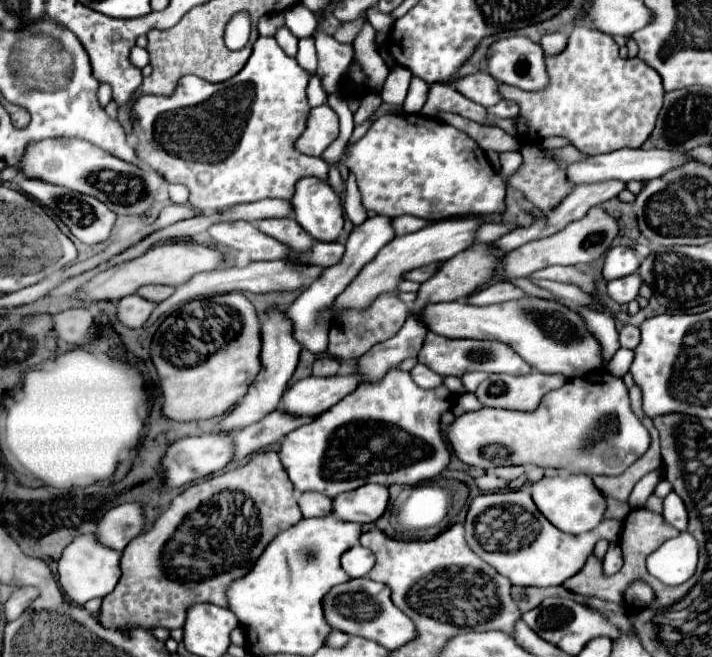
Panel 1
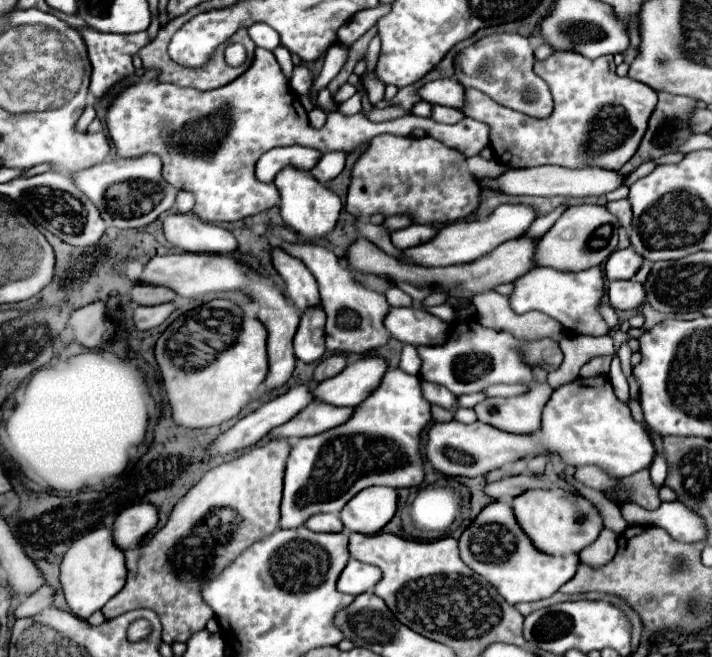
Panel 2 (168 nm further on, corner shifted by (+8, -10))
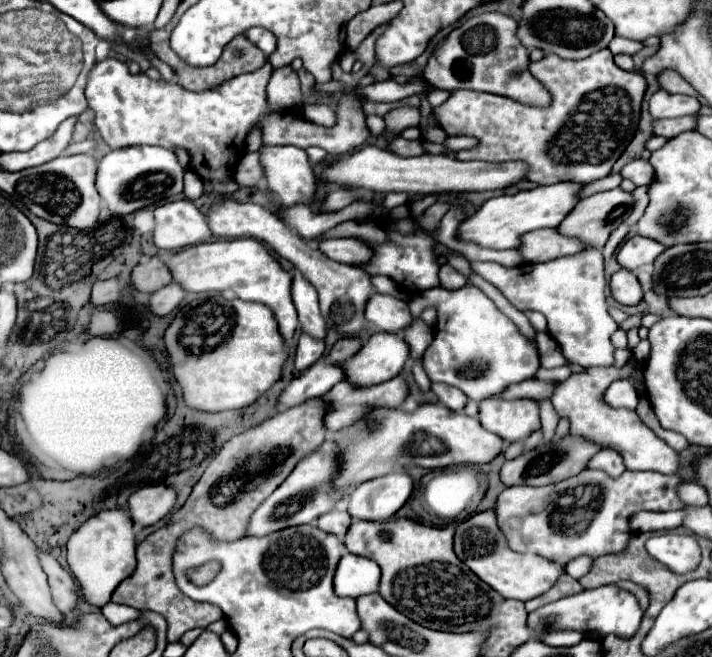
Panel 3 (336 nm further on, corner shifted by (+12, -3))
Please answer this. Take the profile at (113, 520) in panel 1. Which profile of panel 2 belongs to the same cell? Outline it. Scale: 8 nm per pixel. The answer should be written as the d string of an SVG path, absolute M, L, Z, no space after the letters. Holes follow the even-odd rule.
M134 504L116 516L112 524L112 540L120 550L138 546L142 538L156 526L158 512L152 504Z

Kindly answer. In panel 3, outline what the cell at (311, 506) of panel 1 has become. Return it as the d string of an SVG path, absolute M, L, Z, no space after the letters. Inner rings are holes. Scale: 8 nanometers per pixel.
M330 511L330 513L324 513L322 517L318 517L316 525L318 525L318 529L342 539L352 525L352 517L348 511Z

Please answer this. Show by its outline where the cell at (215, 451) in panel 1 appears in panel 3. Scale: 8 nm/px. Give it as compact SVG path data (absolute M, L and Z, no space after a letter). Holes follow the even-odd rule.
M318 361L310 369L306 369L300 377L296 377L280 395L280 407L288 409L292 405L300 405L312 397L322 397L332 389L332 385L346 379L342 365L334 365L328 361Z

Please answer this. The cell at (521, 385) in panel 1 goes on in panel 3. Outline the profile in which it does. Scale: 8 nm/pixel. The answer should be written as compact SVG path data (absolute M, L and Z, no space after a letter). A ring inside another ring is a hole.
M488 399L480 403L478 419L484 429L496 433L506 443L524 441L532 431L540 429L536 401Z

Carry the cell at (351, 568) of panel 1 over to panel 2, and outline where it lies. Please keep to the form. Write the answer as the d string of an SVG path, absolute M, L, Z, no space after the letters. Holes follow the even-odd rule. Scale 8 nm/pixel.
M350 558L338 578L338 590L344 594L358 596L362 592L372 590L378 580L380 580L380 570L376 566Z

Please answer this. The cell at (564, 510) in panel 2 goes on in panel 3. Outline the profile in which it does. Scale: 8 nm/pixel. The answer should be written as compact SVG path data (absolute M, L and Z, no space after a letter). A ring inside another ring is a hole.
M584 469L556 485L506 487L498 495L494 511L512 551L540 555L566 567L580 555L596 559L622 553L632 537L630 519L638 511L676 511L684 507L678 497L678 485L676 475L656 471L624 471L614 479L600 469Z

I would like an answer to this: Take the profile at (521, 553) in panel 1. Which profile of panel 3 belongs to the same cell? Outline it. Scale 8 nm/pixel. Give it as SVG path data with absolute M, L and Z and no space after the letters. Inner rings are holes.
M484 511L476 513L470 519L458 523L456 535L454 535L454 551L458 559L472 571L476 573L484 583L488 583L496 593L500 593L504 599L518 599L518 601L528 601L534 599L542 593L546 593L560 573L560 565L552 561L542 561L542 557L536 555L524 555L508 549L504 535L500 533L496 525L496 513L494 511Z

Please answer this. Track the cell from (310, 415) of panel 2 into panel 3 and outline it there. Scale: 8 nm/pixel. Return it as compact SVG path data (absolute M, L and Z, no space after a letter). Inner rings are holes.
M402 375L372 385L372 387L356 387L350 381L336 383L324 397L328 397L328 405L332 405L332 413L328 413L326 429L338 431L344 425L350 425L356 421L356 417L362 417L372 407L400 407L410 389Z

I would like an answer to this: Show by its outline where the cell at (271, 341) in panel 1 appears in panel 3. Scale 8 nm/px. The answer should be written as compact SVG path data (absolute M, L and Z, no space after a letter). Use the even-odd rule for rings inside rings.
M230 239L212 241L186 247L182 253L174 253L168 259L174 281L180 281L190 293L204 291L234 291L244 301L258 301L268 305L278 319L280 333L284 339L292 339L298 327L298 315L290 297L292 275L280 267L280 263L268 253L268 249L256 239Z

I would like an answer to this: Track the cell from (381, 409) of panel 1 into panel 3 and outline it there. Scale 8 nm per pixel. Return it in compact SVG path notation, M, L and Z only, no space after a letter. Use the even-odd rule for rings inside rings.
M326 439L324 445L318 449L318 453L312 453L306 457L306 461L300 461L300 465L296 465L296 469L290 473L288 481L284 481L284 485L280 485L280 489L276 489L250 517L246 535L250 537L264 537L268 533L274 531L282 531L286 527L294 527L294 525L304 525L310 523L314 519L318 519L322 513L332 511L332 507L340 501L342 493L334 491L332 487L332 479L338 471L336 465L336 445L332 439Z

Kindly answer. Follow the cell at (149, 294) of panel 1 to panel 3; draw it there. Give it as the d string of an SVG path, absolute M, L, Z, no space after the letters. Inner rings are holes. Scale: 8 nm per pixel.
M158 255L144 259L132 271L132 285L138 291L154 293L156 289L162 289L168 283L172 283L172 273L170 273L168 265L162 261L162 257L158 257Z

